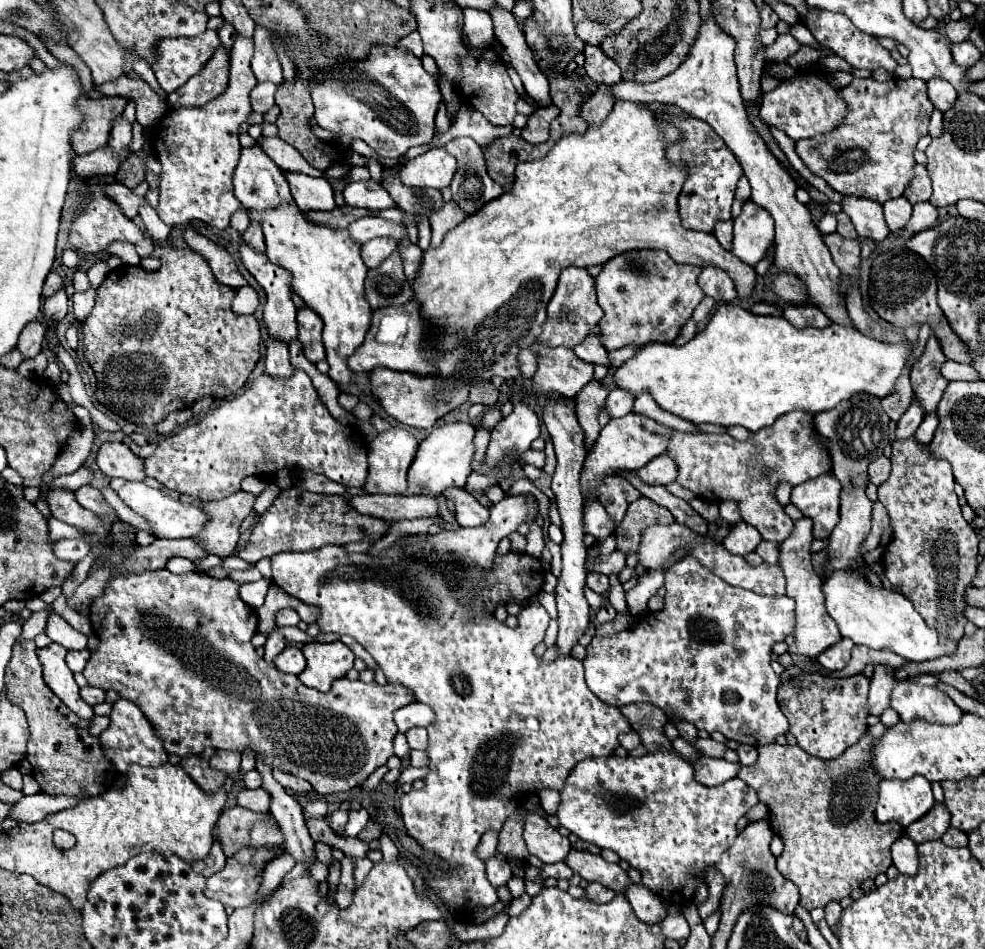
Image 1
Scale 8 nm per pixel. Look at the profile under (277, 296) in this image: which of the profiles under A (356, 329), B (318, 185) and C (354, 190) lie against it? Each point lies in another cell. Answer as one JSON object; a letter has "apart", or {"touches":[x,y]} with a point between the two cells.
{"A":{"touches":[282,268]},"B":"apart","C":"apart"}

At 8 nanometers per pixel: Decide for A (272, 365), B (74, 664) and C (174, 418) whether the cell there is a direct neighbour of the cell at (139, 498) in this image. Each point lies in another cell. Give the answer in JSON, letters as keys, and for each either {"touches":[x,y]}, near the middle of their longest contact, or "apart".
{"A":"apart","B":"apart","C":"apart"}

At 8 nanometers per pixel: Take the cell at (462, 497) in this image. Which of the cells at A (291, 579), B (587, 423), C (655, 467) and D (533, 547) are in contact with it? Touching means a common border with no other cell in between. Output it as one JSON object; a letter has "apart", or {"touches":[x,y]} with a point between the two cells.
{"A":{"touches":[481,524]},"B":"apart","C":"apart","D":"apart"}

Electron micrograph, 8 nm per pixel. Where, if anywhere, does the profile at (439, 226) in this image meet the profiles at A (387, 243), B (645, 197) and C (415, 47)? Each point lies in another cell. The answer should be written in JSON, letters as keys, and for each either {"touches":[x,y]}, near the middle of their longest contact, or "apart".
{"A":"apart","B":{"touches":[446,234]},"C":"apart"}

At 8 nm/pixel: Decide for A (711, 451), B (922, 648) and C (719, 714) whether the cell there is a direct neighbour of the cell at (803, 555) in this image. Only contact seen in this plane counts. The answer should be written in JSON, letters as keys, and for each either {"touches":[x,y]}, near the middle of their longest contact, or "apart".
{"A":{"touches":[790,533]},"B":{"touches":[828,613]},"C":{"touches":[794,610]}}

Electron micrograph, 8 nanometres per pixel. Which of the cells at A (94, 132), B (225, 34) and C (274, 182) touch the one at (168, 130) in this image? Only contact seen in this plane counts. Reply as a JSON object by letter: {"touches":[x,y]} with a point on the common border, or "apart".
{"A":"apart","B":{"touches":[233,41]},"C":{"touches":[232,179]}}

